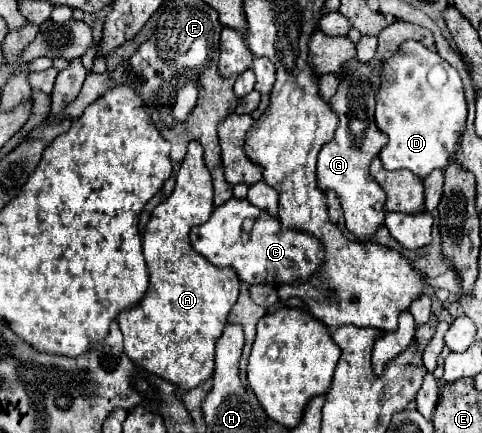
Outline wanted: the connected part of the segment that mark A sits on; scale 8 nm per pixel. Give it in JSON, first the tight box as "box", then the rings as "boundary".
{"box":[118,142,240,394],"boundary":[[[198,142],[188,144],[188,154],[176,172],[174,192],[154,208],[142,238],[150,280],[148,290],[142,304],[118,314],[126,356],[144,370],[176,384],[178,394],[196,388],[212,376],[214,346],[240,290],[240,280],[232,268],[216,268],[190,246],[190,228],[206,222],[214,210],[212,176],[202,154],[204,150]]]}

